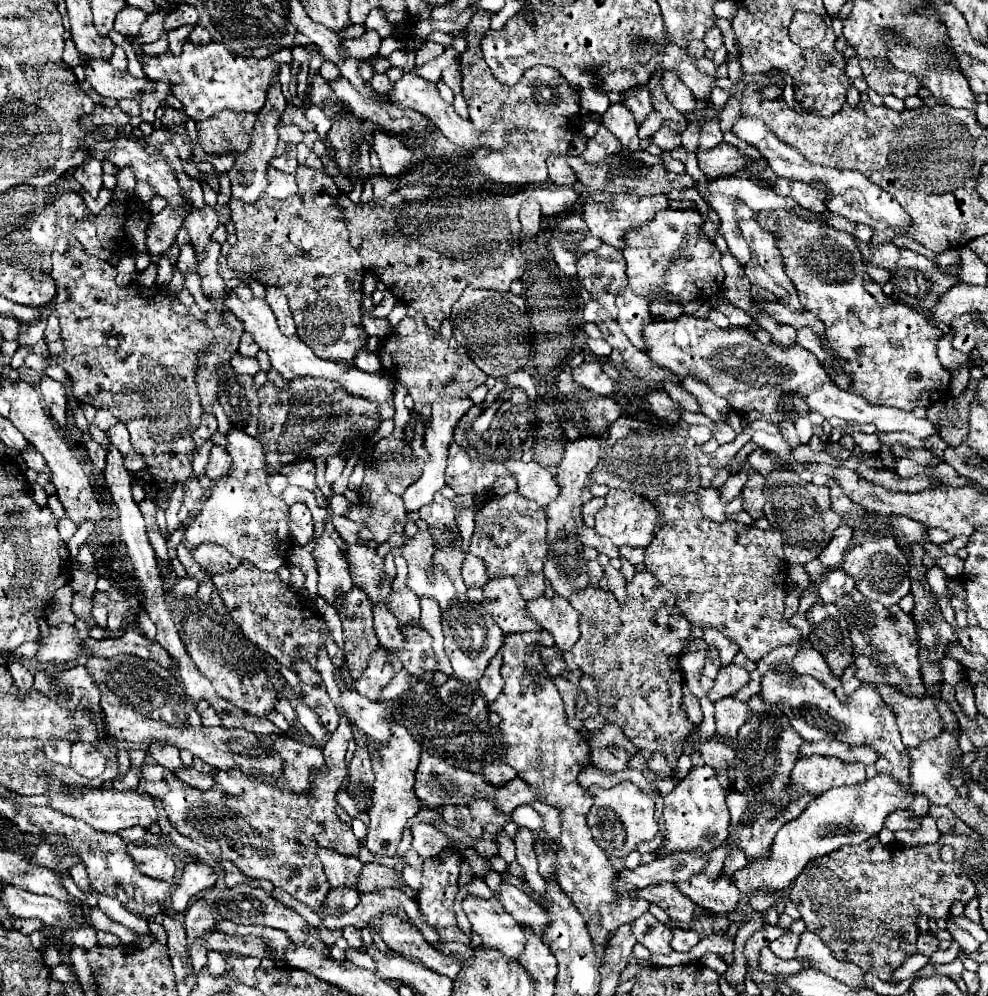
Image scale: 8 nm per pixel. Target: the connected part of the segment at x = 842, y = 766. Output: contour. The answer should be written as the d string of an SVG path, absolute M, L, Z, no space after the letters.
M802 757L792 769L790 783L796 795L822 795L838 785L856 785L866 779L862 763L840 761L838 757Z

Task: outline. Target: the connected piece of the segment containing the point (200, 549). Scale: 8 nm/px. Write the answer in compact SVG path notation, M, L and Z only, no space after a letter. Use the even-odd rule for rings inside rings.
M202 543L192 551L196 563L208 573L224 573L240 565L240 557L234 557L218 543Z

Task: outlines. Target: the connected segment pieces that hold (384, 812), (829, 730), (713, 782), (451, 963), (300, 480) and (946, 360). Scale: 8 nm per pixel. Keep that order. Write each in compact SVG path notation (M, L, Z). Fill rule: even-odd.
M392 723L392 737L388 745L380 745L372 741L372 747L380 749L382 759L376 759L372 755L376 783L372 791L372 807L368 811L370 823L368 823L368 835L364 839L364 847L374 857L392 857L396 855L396 849L408 819L414 817L420 807L420 801L414 795L414 773L416 773L416 765L420 757L420 743L416 743L414 737L402 725Z
M770 669L762 675L758 695L762 697L764 703L778 705L782 715L786 715L792 729L802 739L818 741L824 737L836 737L838 741L844 741L848 745L868 745L880 757L886 757L890 761L890 771L896 773L896 777L900 777L900 781L908 781L910 757L906 753L906 747L900 741L894 713L882 701L882 697L878 695L874 685L862 683L848 697L846 709L842 709L842 703L836 699L836 696L816 681L814 677L808 677L808 675L786 677L786 673L776 673L774 669Z
M710 765L692 767L690 773L676 785L676 789L664 797L664 825L666 835L660 847L656 849L658 855L670 855L674 851L688 851L700 847L702 851L712 851L724 843L728 837L730 813L726 807L726 791L720 787L716 773Z
M386 913L380 917L378 923L380 923L380 935L384 943L392 951L396 951L396 955L416 959L426 969L434 973L442 973L450 979L458 975L462 961L458 957L450 957L450 955L436 951L432 945L426 943L422 933L408 921L398 919L394 913Z
M310 459L284 465L284 467L280 467L280 473L288 475L292 485L298 485L298 487L304 487L310 491L316 489L316 481L314 481L316 479L316 467L314 467L314 461L310 461Z
M952 332L938 339L938 359L940 359L940 363L954 375L954 373L960 369L960 365L966 365L966 363L968 363L968 355L962 353L962 351L952 349L952 345L950 345L950 335L952 335Z

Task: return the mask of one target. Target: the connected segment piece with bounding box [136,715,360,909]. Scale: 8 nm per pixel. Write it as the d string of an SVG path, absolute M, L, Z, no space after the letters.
M340 715L340 725L338 729L330 735L330 741L324 745L324 769L312 769L312 789L308 793L294 793L294 791L282 791L278 785L272 785L264 781L260 773L244 773L238 767L228 769L228 771L214 771L214 787L208 791L200 791L194 787L188 787L180 779L176 779L168 769L156 763L146 763L142 765L142 779L136 787L138 793L152 793L152 797L160 799L164 803L164 809L170 817L170 823L174 829L196 841L198 845L206 847L210 853L218 855L220 859L232 861L242 873L248 877L258 877L258 879L268 879L274 887L280 887L306 903L310 909L320 909L326 893L330 890L330 883L324 875L324 867L318 859L318 849L326 847L332 851L338 851L348 857L356 857L360 849L360 841L352 833L352 827L344 823L336 815L336 791L342 787L348 767L344 761L344 753L348 747L348 741L352 739L350 725L346 717Z

